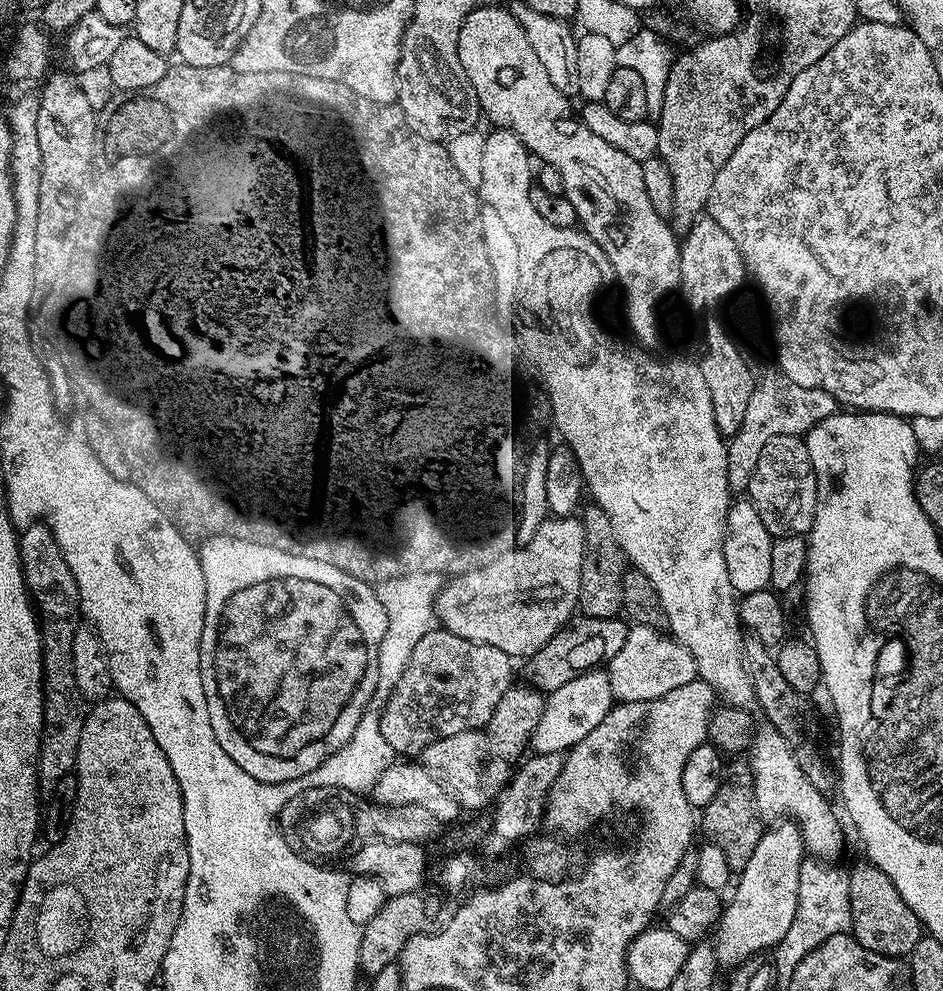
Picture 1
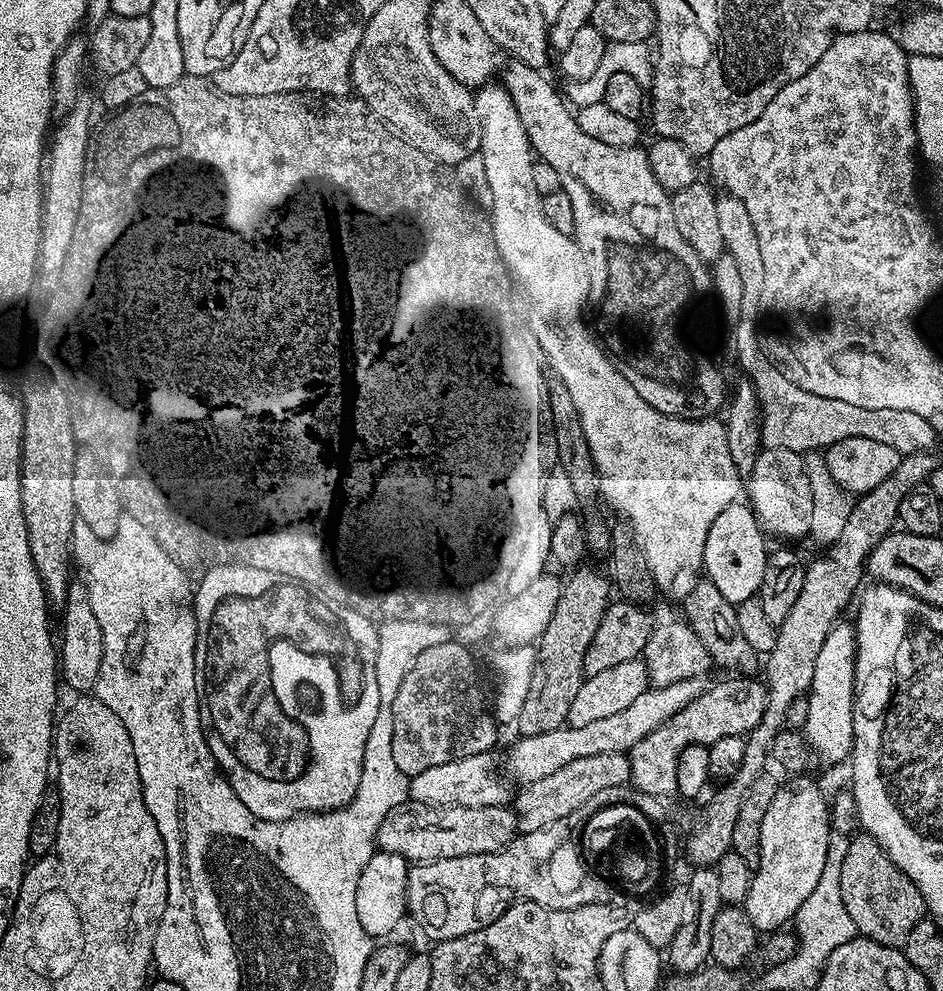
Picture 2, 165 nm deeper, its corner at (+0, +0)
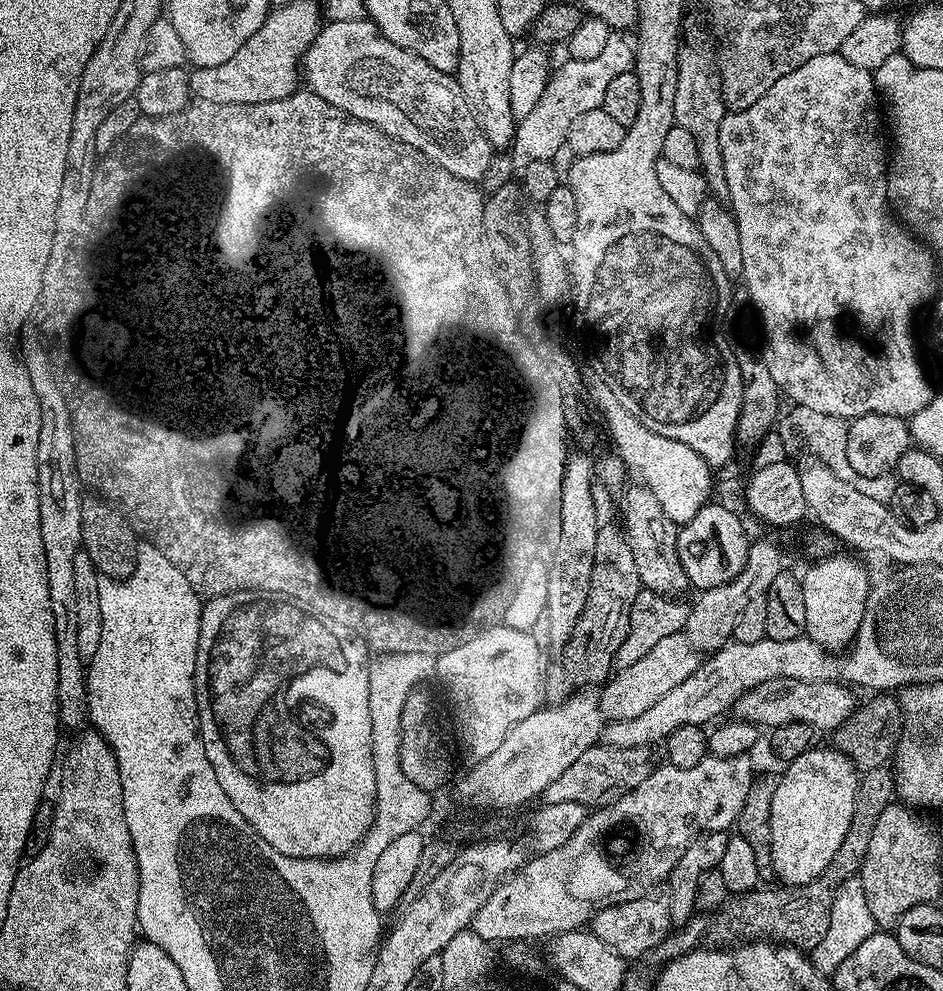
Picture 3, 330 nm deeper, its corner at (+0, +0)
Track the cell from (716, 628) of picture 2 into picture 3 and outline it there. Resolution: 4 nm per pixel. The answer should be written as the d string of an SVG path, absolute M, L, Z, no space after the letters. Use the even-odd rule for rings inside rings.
M632 486L623 493L624 520L622 527L628 537L628 545L634 553L634 563L638 566L641 585L663 596L679 597L679 592L689 591L690 585L682 563L678 558L678 525L666 518L666 510L658 503L658 498L649 488Z

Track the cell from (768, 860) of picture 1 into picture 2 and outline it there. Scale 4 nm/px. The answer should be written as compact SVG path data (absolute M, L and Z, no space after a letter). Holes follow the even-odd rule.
M797 775L774 794L766 818L762 818L762 846L760 861L750 876L748 893L744 896L744 913L754 922L757 933L771 934L783 929L796 912L810 898L822 866L826 866L828 843L832 837L830 800L809 777Z

